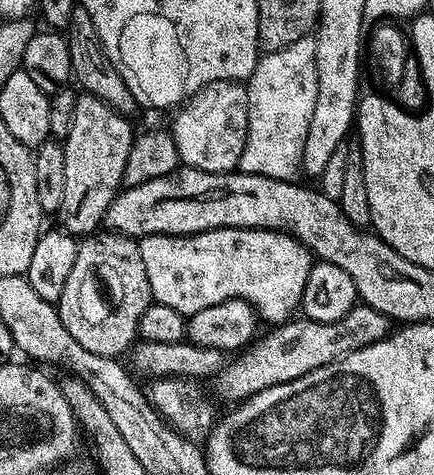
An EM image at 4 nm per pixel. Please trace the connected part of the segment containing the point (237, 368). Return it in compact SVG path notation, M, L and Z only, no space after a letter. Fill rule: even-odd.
M355 306L342 320L330 324L305 322L302 323L302 328L292 328L291 325L292 323L286 322L274 327L270 331L273 332L270 336L263 337L261 341L258 339L252 347L236 357L238 360L234 364L228 363L223 370L212 377L213 392L223 403L236 406L242 400L249 400L255 394L273 388L277 384L286 384L310 376L328 364L335 364L369 344L385 339L391 332L390 319L368 306Z

